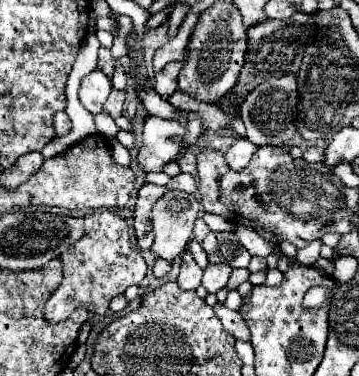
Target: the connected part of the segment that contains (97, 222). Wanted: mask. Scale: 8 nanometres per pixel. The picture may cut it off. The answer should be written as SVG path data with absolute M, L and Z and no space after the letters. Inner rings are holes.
M96 211L84 217L84 235L80 241L68 247L66 255L60 257L64 265L64 277L58 289L44 305L42 317L48 323L66 321L74 309L86 307L90 313L104 315L108 311L108 303L112 297L124 293L130 285L140 283L148 265L138 249L132 249L128 225L126 221L112 211Z

